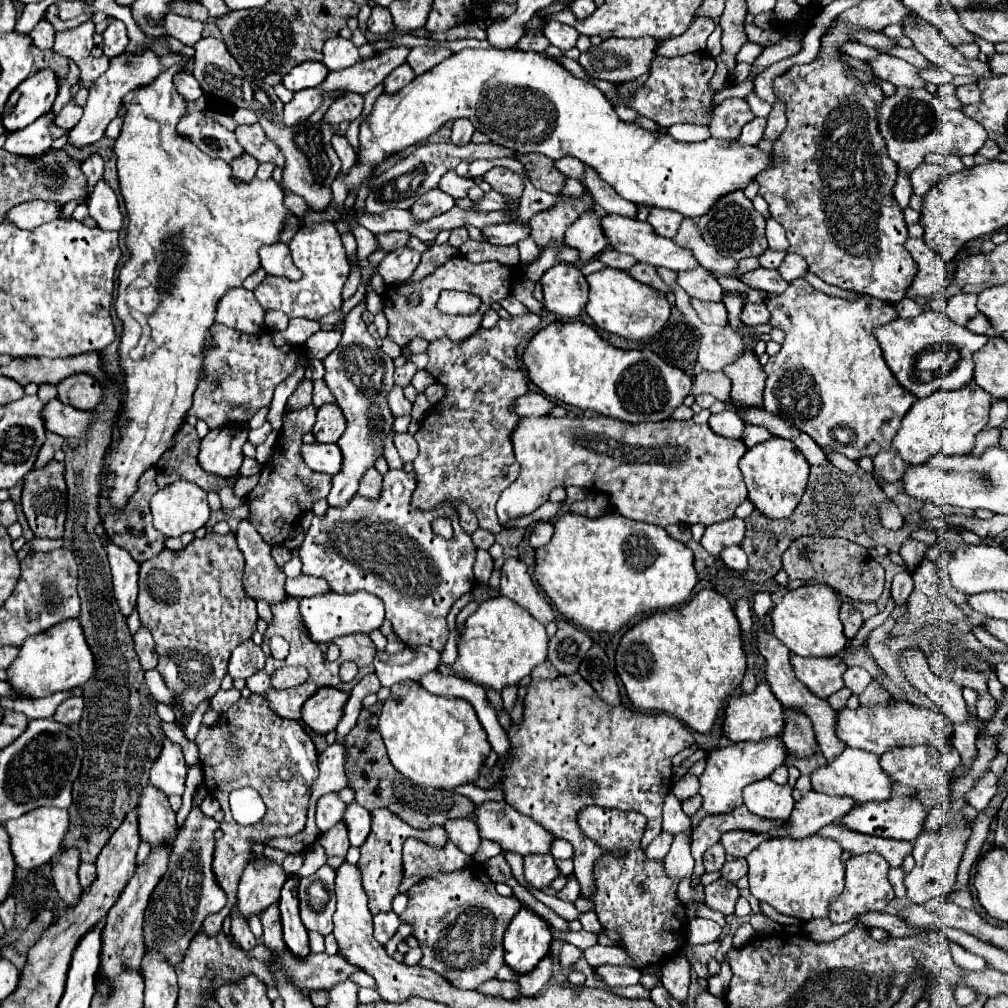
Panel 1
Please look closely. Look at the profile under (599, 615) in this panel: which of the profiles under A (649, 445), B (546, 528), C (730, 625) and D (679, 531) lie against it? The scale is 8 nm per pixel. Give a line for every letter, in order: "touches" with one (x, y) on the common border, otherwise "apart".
A: touches (638, 520)
B: touches (550, 539)
C: touches (671, 608)
D: touches (672, 537)

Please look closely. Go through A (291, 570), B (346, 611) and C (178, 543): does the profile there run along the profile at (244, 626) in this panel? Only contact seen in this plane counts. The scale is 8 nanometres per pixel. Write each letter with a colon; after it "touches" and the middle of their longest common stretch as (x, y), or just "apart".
A: apart
B: apart
C: touches (181, 548)

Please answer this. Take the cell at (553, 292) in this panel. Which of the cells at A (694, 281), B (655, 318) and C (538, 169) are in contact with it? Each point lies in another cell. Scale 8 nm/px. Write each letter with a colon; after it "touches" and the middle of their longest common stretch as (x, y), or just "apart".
A: apart
B: touches (588, 293)
C: apart

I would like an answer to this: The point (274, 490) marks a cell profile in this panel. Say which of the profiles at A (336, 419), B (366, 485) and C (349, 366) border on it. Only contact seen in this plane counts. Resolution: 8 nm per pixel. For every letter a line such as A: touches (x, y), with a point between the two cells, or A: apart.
A: touches (315, 420)
B: apart
C: touches (331, 487)

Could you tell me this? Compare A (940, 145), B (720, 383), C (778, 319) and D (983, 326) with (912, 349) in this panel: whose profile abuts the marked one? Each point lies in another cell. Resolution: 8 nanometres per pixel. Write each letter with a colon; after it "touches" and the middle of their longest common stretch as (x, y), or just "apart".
A: apart
B: apart
C: touches (886, 361)
D: touches (976, 332)

